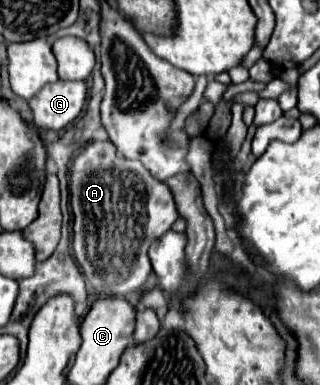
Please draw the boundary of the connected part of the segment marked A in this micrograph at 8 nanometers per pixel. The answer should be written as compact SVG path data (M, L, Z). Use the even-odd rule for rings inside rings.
M90 142L80 150L70 166L70 204L74 212L74 256L82 268L88 282L96 288L102 298L128 296L138 292L148 276L152 274L152 264L148 260L148 248L154 240L164 236L178 218L178 208L172 190L150 176L142 164L124 160L118 156L114 144Z

